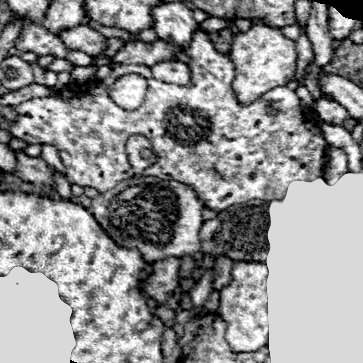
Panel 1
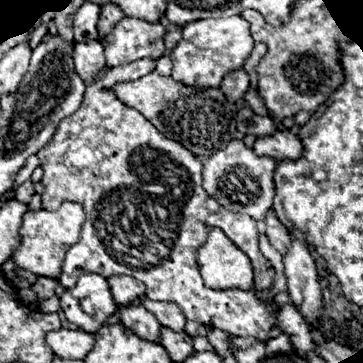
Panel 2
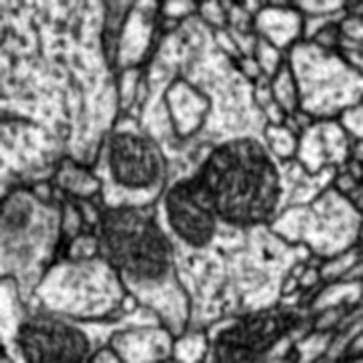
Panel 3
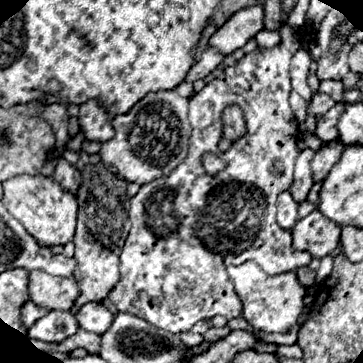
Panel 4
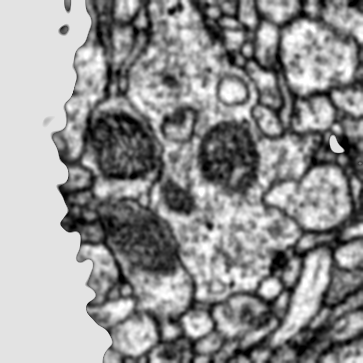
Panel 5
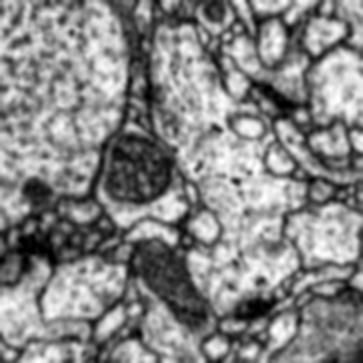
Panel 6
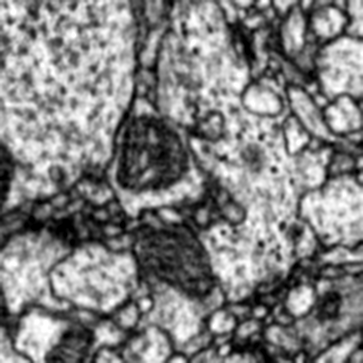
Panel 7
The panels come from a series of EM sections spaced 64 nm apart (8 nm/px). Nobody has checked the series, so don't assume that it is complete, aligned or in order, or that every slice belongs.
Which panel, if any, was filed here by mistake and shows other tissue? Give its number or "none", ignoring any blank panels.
none

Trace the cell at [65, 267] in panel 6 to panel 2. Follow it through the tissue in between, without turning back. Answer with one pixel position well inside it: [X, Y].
[209, 49]

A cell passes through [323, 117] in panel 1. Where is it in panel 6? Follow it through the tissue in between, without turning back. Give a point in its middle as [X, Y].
[283, 329]

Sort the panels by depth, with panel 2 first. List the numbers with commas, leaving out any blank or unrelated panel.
2, 3, 4, 5, 1, 7, 6

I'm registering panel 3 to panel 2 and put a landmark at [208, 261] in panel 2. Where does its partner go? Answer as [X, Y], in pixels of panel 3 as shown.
[198, 114]

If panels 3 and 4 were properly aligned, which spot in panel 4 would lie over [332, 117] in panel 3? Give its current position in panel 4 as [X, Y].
[339, 219]

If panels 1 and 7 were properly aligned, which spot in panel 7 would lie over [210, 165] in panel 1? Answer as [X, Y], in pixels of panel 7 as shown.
[226, 196]

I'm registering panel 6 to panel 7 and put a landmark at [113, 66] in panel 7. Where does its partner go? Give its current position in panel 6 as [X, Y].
[99, 85]

